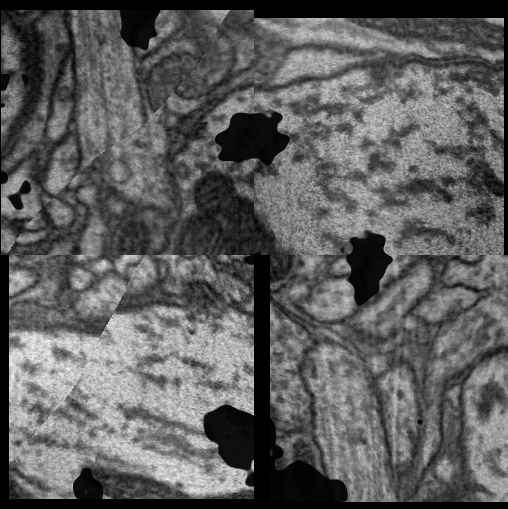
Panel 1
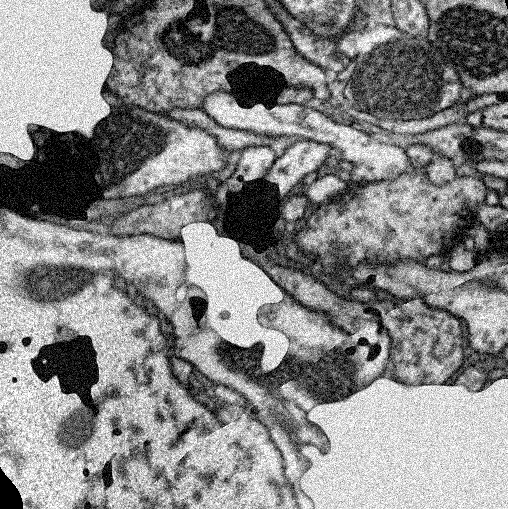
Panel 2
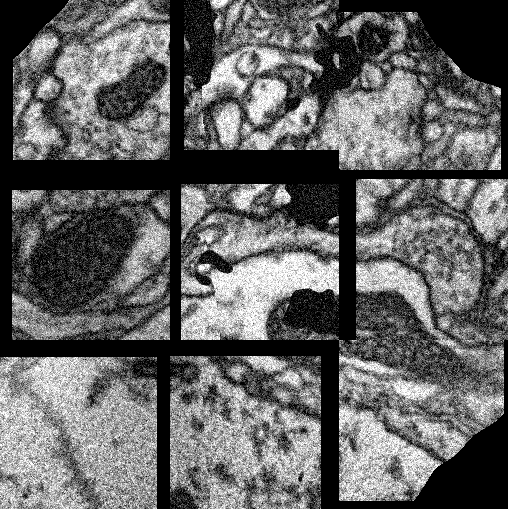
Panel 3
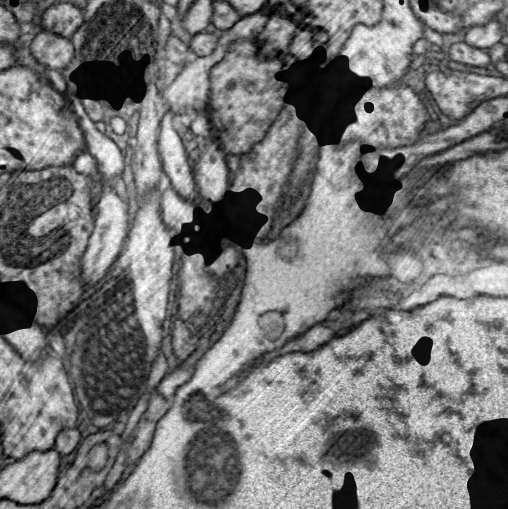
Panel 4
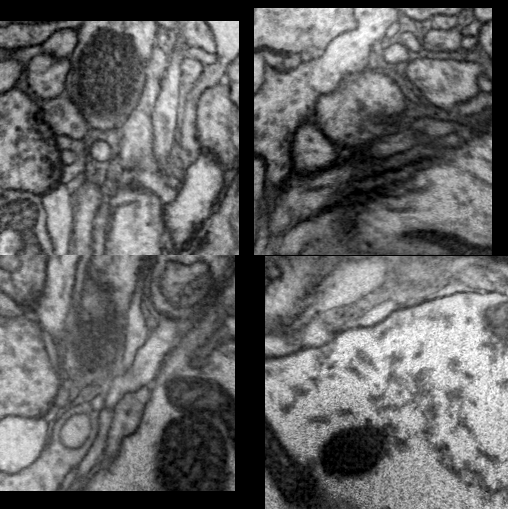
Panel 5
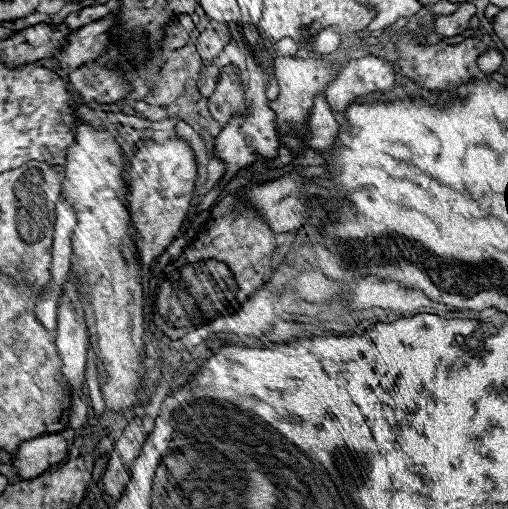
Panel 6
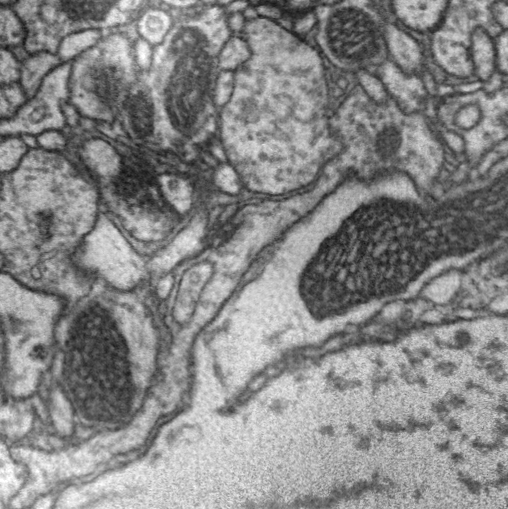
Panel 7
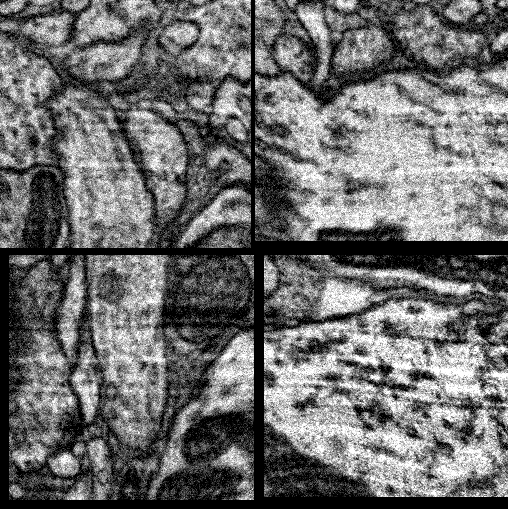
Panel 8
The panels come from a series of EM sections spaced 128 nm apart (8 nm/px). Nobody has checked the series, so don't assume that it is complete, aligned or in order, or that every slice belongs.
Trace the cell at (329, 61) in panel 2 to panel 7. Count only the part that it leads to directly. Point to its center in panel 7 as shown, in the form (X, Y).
(55, 141)

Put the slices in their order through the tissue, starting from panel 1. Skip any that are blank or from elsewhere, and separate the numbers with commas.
1, 8, 6, 5, 4, 2, 3, 7

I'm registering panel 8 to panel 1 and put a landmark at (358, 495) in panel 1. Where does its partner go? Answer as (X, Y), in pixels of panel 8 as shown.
(106, 230)

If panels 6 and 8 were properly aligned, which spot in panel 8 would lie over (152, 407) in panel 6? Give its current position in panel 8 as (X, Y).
(166, 415)

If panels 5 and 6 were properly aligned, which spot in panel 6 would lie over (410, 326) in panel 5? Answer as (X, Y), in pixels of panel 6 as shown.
(394, 340)

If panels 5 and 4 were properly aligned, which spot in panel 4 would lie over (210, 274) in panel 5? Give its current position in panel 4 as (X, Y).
(229, 304)

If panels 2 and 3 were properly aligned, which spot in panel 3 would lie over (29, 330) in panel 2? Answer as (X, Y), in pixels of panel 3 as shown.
(82, 459)

